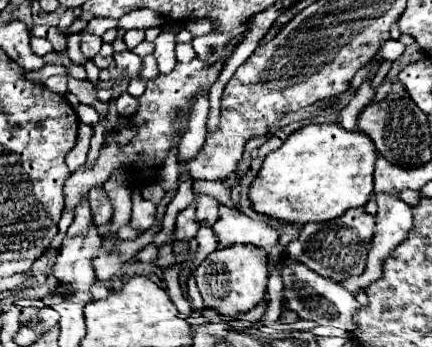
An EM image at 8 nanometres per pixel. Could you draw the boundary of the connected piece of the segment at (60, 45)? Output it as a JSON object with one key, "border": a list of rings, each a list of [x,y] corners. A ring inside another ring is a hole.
{"border":[[[33,26],[31,36],[43,36],[53,44],[57,52],[67,52],[67,36],[53,26]]]}

